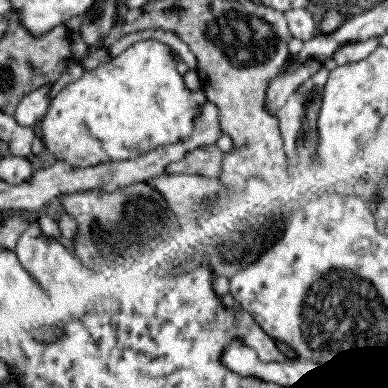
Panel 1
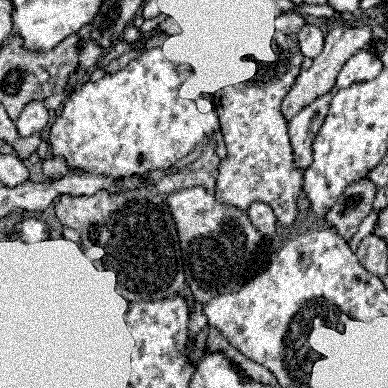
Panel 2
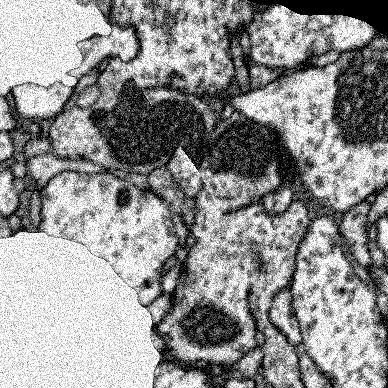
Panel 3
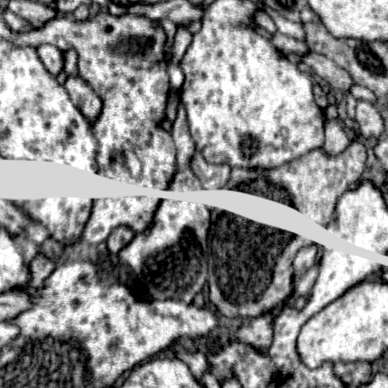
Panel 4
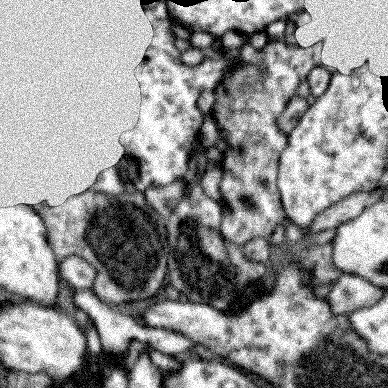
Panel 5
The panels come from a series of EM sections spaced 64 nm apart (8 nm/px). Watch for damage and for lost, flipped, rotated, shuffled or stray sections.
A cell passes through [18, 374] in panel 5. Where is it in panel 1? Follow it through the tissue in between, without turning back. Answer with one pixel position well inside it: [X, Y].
[46, 337]

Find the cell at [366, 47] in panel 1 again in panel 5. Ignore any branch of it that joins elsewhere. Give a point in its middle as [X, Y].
[319, 78]

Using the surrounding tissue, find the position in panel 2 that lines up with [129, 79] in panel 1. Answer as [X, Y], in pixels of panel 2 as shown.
[136, 91]

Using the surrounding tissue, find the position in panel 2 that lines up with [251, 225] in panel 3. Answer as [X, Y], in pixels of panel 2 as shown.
[247, 194]

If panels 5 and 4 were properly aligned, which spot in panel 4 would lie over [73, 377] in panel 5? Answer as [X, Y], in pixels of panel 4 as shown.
[303, 376]

